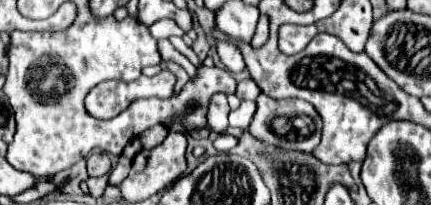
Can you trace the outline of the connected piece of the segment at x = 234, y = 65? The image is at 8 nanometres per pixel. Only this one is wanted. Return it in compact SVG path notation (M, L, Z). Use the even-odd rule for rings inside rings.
M217 43L217 55L219 55L221 63L227 67L227 71L231 71L231 73L245 71L245 61L243 61L241 53L237 49L233 49L233 45Z

